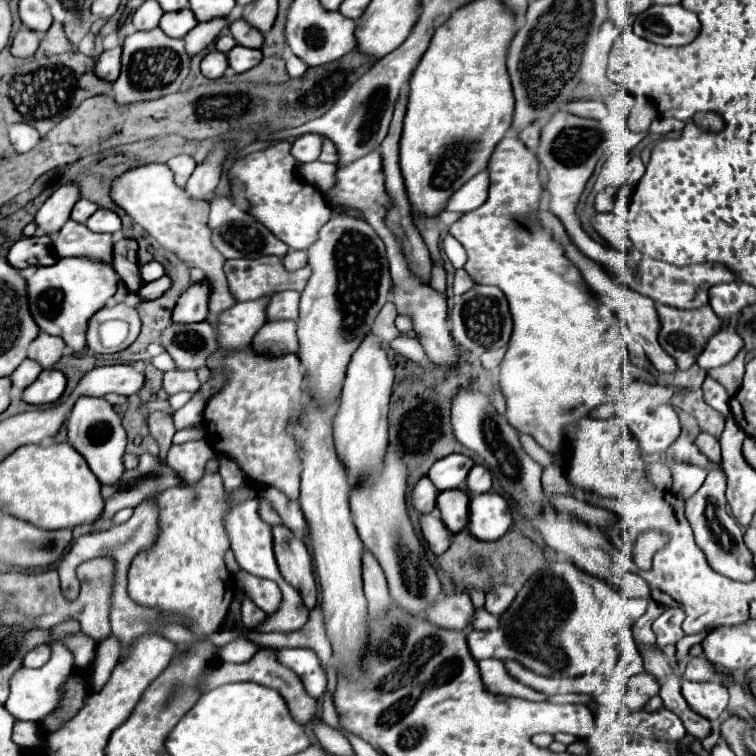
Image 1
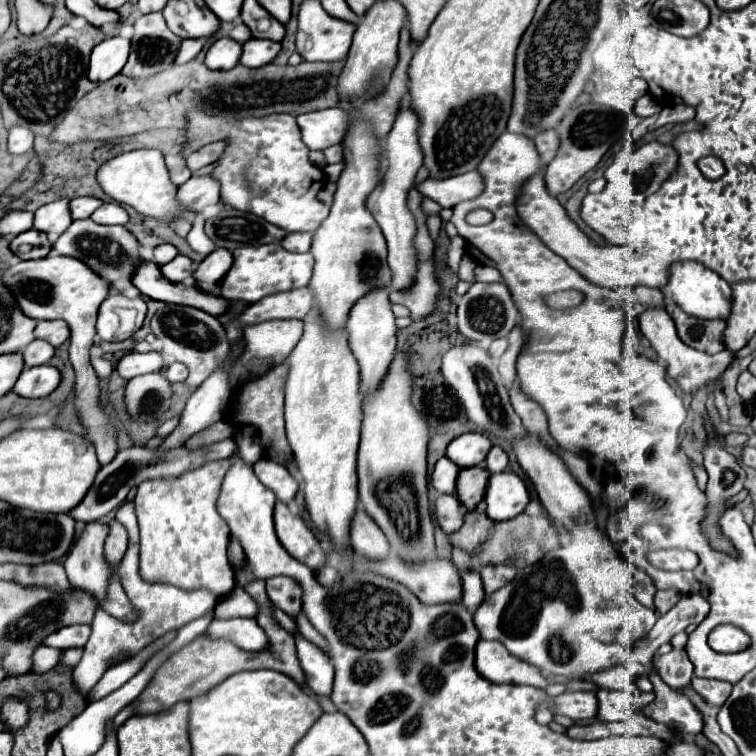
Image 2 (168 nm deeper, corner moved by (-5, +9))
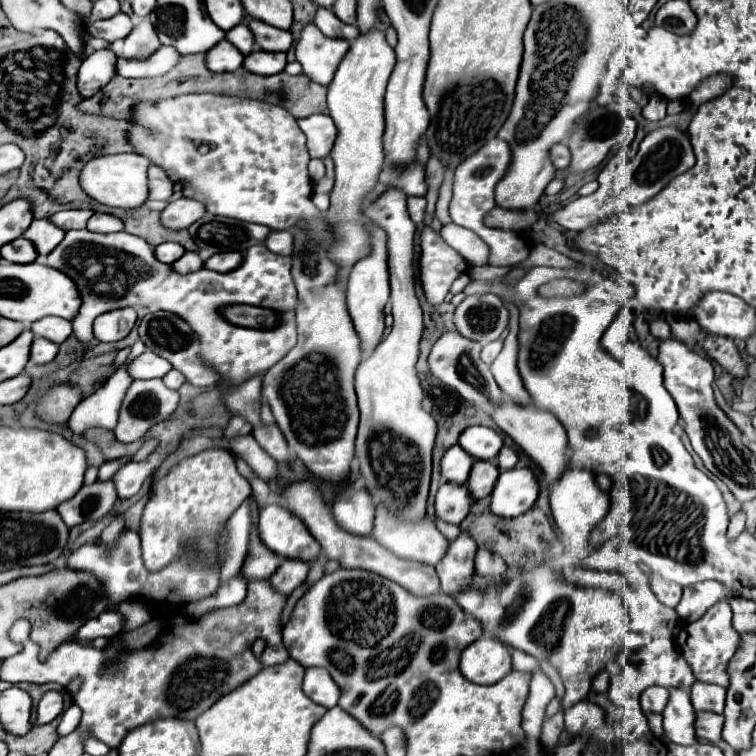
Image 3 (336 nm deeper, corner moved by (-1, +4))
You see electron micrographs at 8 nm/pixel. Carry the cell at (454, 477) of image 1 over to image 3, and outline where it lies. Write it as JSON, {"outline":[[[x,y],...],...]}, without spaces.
{"outline":[[[473,425],[467,427],[461,437],[459,437],[459,445],[471,453],[475,459],[487,459],[493,461],[495,455],[499,453],[499,449],[503,447],[503,439],[501,435],[491,429],[491,427],[483,427],[483,425]]]}

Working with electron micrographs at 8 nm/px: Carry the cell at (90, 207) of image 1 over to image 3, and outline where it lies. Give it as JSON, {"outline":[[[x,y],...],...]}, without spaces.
{"outline":[[[59,211],[51,217],[51,223],[55,223],[59,229],[63,231],[71,231],[71,229],[85,229],[87,219],[93,215],[93,211]]]}

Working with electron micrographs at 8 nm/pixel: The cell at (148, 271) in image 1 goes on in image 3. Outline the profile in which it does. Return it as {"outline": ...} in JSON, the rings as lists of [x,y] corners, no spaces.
{"outline":[[[161,243],[159,247],[155,247],[155,257],[169,265],[175,263],[183,253],[185,253],[185,247],[179,243]]]}

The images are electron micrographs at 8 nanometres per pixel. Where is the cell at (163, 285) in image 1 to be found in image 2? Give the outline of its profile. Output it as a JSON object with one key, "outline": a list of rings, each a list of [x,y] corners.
{"outline":[[[177,256],[171,262],[161,266],[161,274],[169,280],[169,282],[185,282],[187,278],[191,278],[193,268],[191,268],[191,260],[187,256]]]}

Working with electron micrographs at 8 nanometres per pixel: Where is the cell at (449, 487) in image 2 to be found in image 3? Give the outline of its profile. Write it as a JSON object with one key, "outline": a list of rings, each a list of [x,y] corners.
{"outline":[[[459,445],[449,447],[441,459],[443,481],[467,483],[473,463],[475,463],[475,459],[471,459],[471,455],[467,455],[467,451],[463,451],[463,447],[459,447]]]}

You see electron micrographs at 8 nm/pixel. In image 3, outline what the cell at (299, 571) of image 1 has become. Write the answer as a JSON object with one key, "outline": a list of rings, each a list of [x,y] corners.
{"outline":[[[267,505],[259,511],[257,533],[265,547],[287,559],[315,561],[321,547],[301,519],[281,505]]]}

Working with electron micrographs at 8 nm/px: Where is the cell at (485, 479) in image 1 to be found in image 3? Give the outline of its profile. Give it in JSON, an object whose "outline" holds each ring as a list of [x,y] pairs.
{"outline":[[[503,447],[503,449],[499,451],[499,455],[497,455],[495,461],[497,461],[499,469],[511,469],[511,467],[515,467],[517,459],[519,459],[519,455],[517,455],[511,447]]]}

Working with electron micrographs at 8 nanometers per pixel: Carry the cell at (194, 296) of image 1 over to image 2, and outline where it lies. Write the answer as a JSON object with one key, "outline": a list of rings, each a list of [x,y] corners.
{"outline":[[[217,248],[215,252],[211,252],[193,272],[193,280],[197,282],[197,288],[207,294],[215,294],[231,264],[233,264],[233,256],[229,250]]]}

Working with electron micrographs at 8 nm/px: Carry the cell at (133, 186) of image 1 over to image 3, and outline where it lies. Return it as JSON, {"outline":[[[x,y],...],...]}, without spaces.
{"outline":[[[121,153],[121,155],[99,155],[89,159],[81,171],[81,189],[95,199],[97,203],[121,209],[135,209],[147,201],[147,169],[149,161],[137,153]]]}

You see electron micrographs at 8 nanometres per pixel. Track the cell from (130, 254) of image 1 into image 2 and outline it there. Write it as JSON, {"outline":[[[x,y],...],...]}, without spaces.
{"outline":[[[139,262],[133,274],[133,284],[139,288],[143,296],[149,296],[153,300],[169,302],[169,304],[183,304],[193,306],[199,310],[207,310],[211,316],[219,316],[227,310],[229,300],[213,294],[205,294],[197,290],[197,286],[185,286],[185,284],[171,284],[163,278],[161,270],[153,262]]]}

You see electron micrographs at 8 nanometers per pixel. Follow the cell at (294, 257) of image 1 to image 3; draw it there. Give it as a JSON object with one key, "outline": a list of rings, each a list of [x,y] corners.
{"outline":[[[271,231],[265,239],[265,247],[277,255],[291,255],[293,235],[289,231]]]}

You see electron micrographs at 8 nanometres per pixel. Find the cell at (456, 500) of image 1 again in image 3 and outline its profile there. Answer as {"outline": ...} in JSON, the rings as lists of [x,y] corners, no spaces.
{"outline":[[[475,461],[467,481],[473,499],[483,499],[491,495],[497,477],[499,477],[499,467],[495,467],[495,461]]]}

